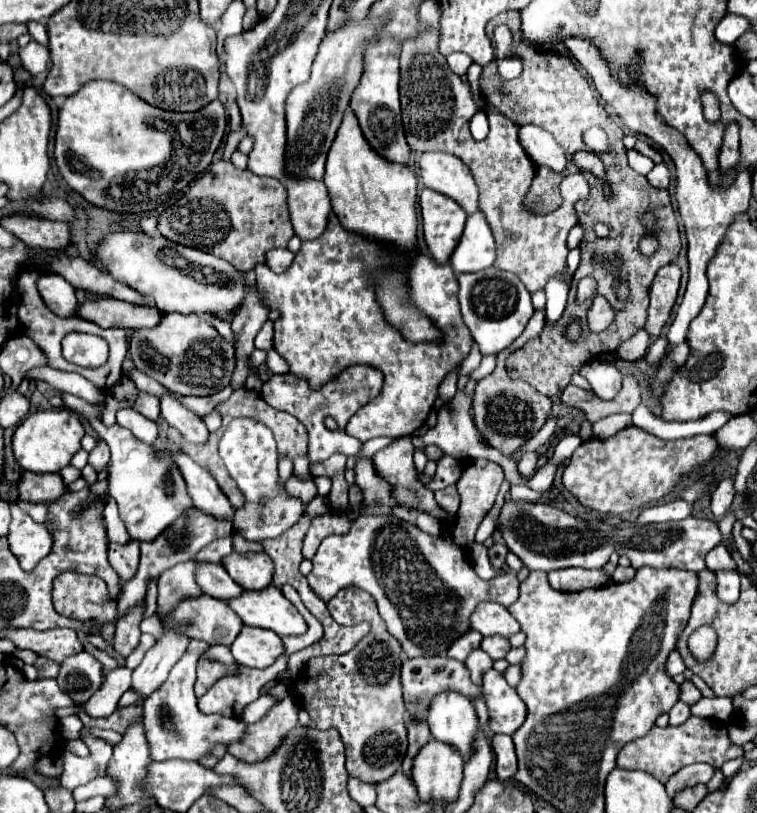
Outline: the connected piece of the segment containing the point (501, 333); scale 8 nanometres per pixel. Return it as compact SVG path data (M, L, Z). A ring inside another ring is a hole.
M486 268L482 272L474 274L460 274L458 276L460 284L460 308L462 308L462 318L464 324L468 326L474 342L478 344L480 352L486 354L500 354L504 348L508 348L526 328L528 320L534 314L532 308L532 298L526 286L510 274L502 272L500 268Z

